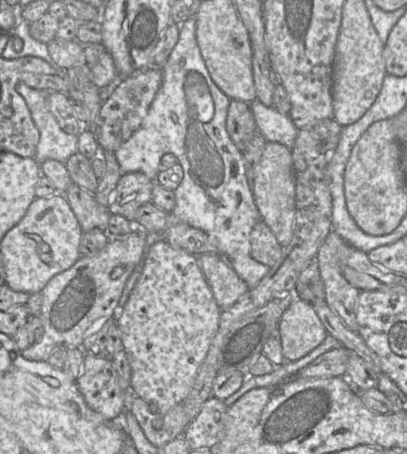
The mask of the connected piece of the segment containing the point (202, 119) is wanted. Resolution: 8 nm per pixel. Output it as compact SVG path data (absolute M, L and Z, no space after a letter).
M192 16L185 20L183 23L179 24L179 37L178 41L170 53L166 63L162 67L162 84L152 101L148 112L140 127L131 135L131 137L122 144L120 148L118 148L114 153L116 155L116 159L118 161L119 167L122 173L131 173L131 172L142 172L146 174L150 179L155 180L157 174L161 169L161 158L166 153L172 153L176 156L178 163L182 166L183 169L183 179L179 186L174 190L175 194L175 206L173 210L170 212L175 218L179 221L184 222L192 227L198 228L204 231L211 243L217 248L217 254L219 254L237 273L237 275L247 284L249 289L255 288L261 279L268 273L270 267L256 261L251 256L251 243L250 243L250 233L256 223L258 223L261 219L260 212L256 206L254 195L251 188L251 183L249 182L246 170L245 170L245 162L243 158L243 154L240 150L232 142L227 130L226 130L226 117L228 113L228 107L231 99L226 96L219 87L213 82L206 67L206 64L201 55L197 39L196 39L196 20L195 17Z

